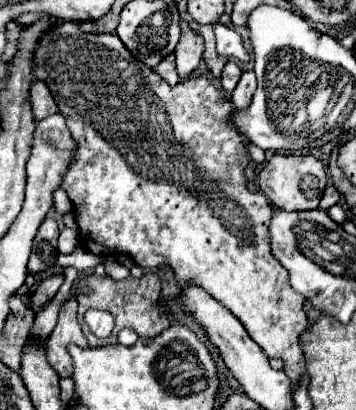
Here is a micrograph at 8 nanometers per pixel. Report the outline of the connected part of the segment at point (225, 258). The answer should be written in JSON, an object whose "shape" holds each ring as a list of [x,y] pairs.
{"shape":[[[60,22],[60,24],[52,26],[50,30],[46,30],[34,48],[32,64],[34,64],[34,70],[32,70],[34,78],[42,80],[50,88],[50,92],[58,104],[58,110],[66,118],[66,124],[68,124],[72,138],[76,142],[74,158],[62,178],[62,188],[66,190],[66,194],[70,196],[70,200],[74,204],[74,216],[76,216],[76,224],[80,230],[80,246],[84,246],[88,252],[92,252],[96,256],[128,254],[128,256],[132,256],[132,260],[140,268],[154,268],[160,264],[168,264],[176,274],[176,282],[178,282],[180,290],[188,290],[188,288],[198,286],[198,288],[204,288],[220,304],[224,304],[244,324],[250,338],[264,350],[264,354],[268,358],[282,358],[286,362],[284,372],[288,374],[292,384],[296,384],[296,380],[300,378],[300,372],[306,372],[304,354],[300,350],[300,334],[308,326],[308,318],[304,312],[306,298],[292,290],[292,286],[288,282],[288,272],[270,254],[268,220],[272,216],[272,206],[264,194],[250,192],[246,188],[244,168],[248,166],[250,156],[248,156],[248,148],[244,144],[244,138],[238,134],[238,130],[232,122],[234,104],[230,100],[226,100],[226,94],[222,90],[218,90],[208,78],[188,78],[186,82],[178,82],[176,86],[170,86],[152,68],[148,68],[144,62],[136,60],[132,56],[132,52],[118,40],[116,34],[82,32],[76,22]]]}

